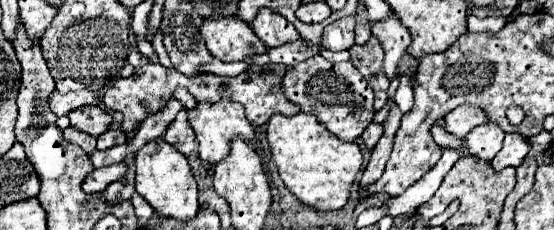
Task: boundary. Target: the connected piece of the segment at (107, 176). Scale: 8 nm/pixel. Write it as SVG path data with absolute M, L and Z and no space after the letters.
M123 162L93 170L87 176L87 180L83 180L83 192L87 192L87 194L91 194L91 192L103 192L111 182L119 180L125 174L125 170L127 170L127 166Z

